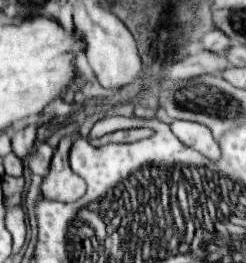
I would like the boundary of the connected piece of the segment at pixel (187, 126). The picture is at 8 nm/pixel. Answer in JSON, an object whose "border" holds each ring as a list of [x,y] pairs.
{"border":[[[174,121],[170,125],[170,129],[186,147],[196,149],[198,153],[202,153],[210,161],[220,159],[220,147],[216,145],[208,127],[204,127],[200,123],[192,123],[192,121]]]}

